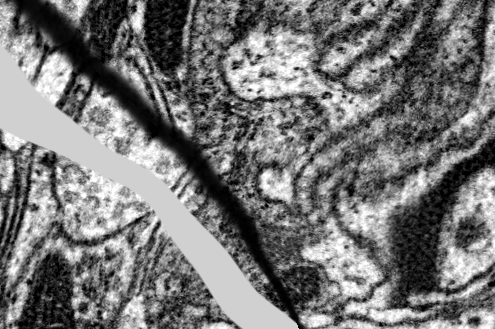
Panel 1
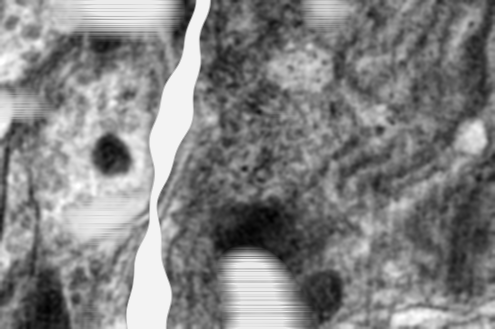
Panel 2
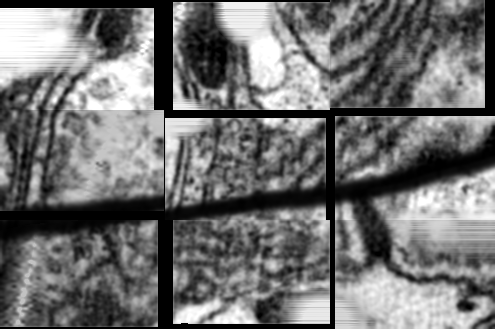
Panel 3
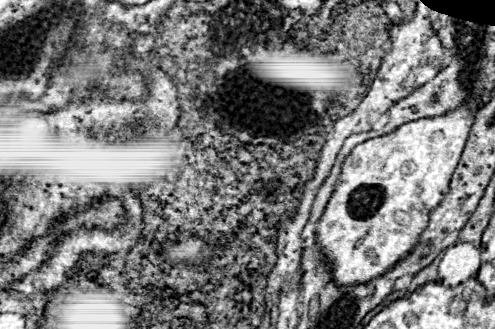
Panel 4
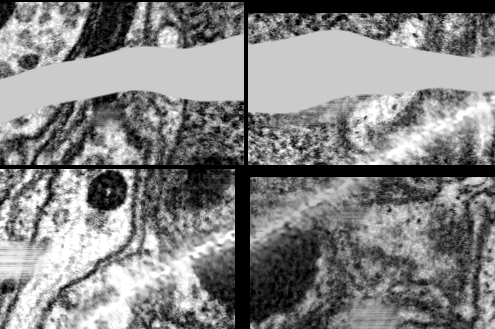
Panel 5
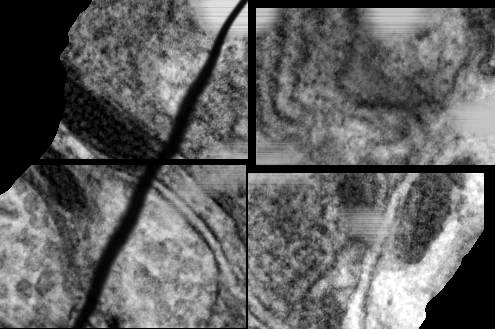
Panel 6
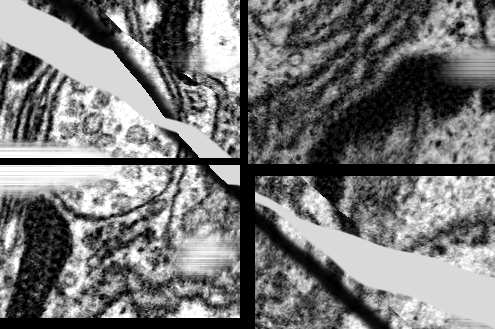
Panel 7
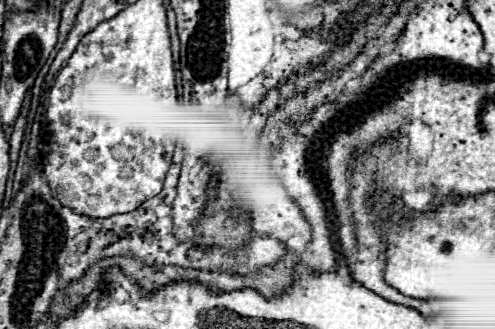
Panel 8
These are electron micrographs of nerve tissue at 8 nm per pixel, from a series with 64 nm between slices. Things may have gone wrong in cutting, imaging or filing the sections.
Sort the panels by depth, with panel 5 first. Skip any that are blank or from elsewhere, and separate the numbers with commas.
5, 4, 2, 1, 6, 3, 7, 8

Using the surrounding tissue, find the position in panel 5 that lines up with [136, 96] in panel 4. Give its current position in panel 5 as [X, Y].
[382, 227]

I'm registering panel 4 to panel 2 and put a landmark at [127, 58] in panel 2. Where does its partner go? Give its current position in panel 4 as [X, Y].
[325, 293]

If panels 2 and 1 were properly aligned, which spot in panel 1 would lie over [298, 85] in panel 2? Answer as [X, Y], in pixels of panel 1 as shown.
[272, 85]

